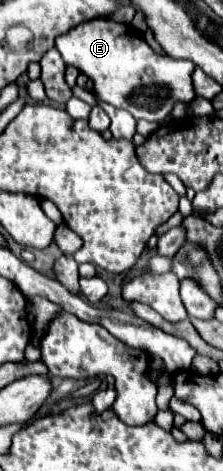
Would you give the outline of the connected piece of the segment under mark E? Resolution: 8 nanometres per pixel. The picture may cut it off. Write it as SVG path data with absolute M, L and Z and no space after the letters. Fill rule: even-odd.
M95 18L81 22L67 34L59 36L55 48L61 52L65 64L75 66L89 80L93 80L93 92L101 102L131 112L135 120L163 122L167 116L171 116L175 104L191 104L197 98L191 80L195 64L161 56L141 36L125 32L137 30L131 24ZM132 92L137 92L139 106L129 97Z

